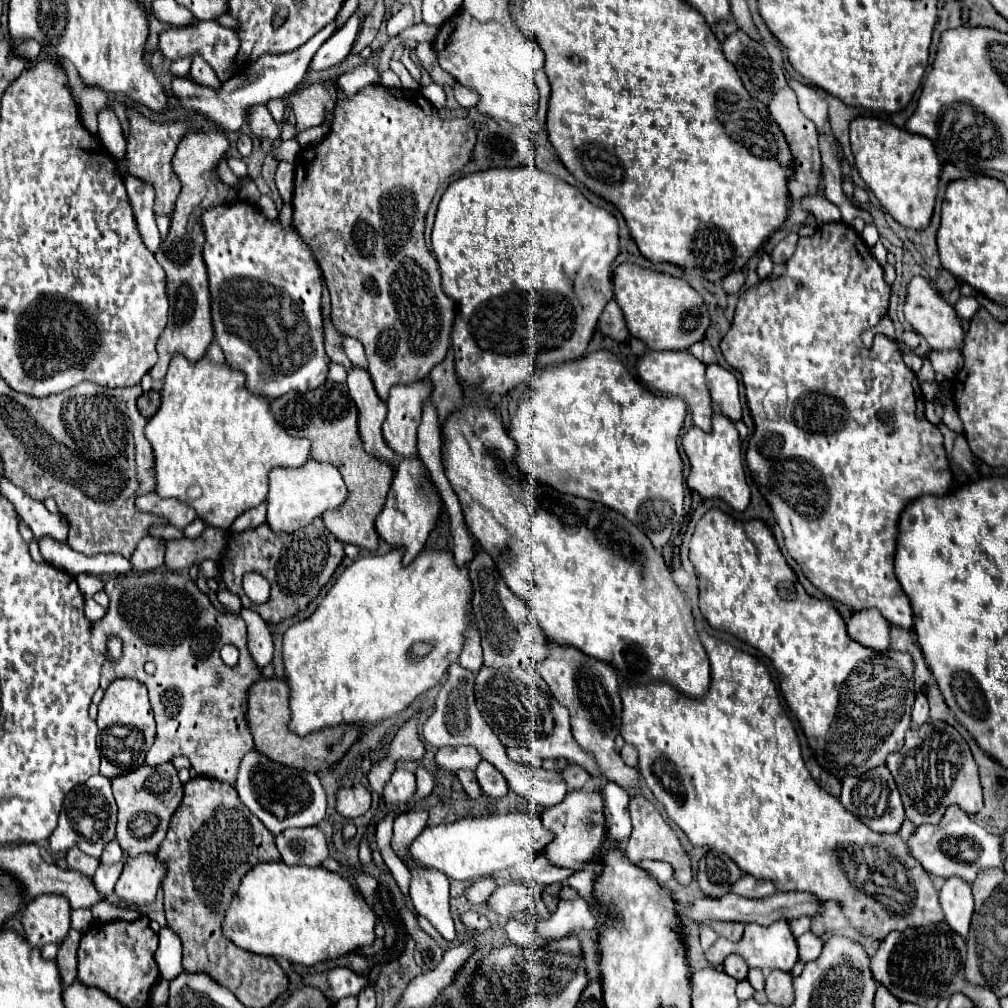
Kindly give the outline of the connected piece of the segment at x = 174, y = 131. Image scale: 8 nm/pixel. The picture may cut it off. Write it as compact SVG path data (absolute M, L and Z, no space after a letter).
M127 112L129 120L131 120L131 134L127 140L127 172L131 176L137 176L149 184L155 186L157 190L157 200L155 200L155 214L171 214L173 212L173 204L175 198L181 190L179 180L175 178L173 170L171 170L171 158L175 154L177 142L185 136L187 126L181 122L171 122L171 124L155 124L149 122L147 118L139 116L137 112Z

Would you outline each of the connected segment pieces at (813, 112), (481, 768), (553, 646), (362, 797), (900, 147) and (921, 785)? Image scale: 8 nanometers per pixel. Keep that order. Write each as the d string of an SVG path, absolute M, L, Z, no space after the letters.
M785 72L785 74L787 74L787 80L789 80L789 86L795 90L797 98L799 98L799 106L801 106L801 110L805 112L805 116L807 116L809 120L813 120L819 130L823 130L823 126L825 126L827 120L829 120L829 118L827 118L827 102L825 102L823 98L819 98L813 88L809 88L809 86L805 86L805 84L801 84L801 82L797 82L797 80L793 80L793 78L789 76L789 72Z
M481 760L479 766L475 768L475 776L477 776L477 782L479 782L483 794L487 794L487 796L503 798L509 792L509 786L507 786L503 774L499 774L499 770L495 770L495 766L491 766L485 760Z
M547 640L547 658L535 664L539 676L549 684L555 698L571 714L571 732L577 744L595 758L601 776L621 784L631 796L639 794L637 782L641 774L637 768L627 766L621 754L615 750L615 738L621 726L621 698L619 698L619 674L603 660L591 658L573 646L563 646Z
M351 786L339 792L337 810L341 816L353 820L357 816L365 816L371 808L371 792L363 786Z
M859 116L851 122L851 150L863 182L873 190L883 210L907 228L925 228L935 208L941 172L931 140L901 130L875 116Z
M929 722L919 728L911 728L905 736L905 748L889 754L887 768L891 770L901 792L907 820L911 820L915 826L939 824L945 810L953 804L971 816L983 808L977 764L967 742L953 726L943 722Z

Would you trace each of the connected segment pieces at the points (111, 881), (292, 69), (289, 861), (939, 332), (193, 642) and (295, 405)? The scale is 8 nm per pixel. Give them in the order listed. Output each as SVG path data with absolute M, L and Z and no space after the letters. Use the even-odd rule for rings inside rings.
M125 860L117 862L117 864L113 864L113 866L103 866L103 864L101 864L101 866L97 868L97 874L95 874L93 882L95 882L97 892L99 892L103 898L109 898L109 894L113 894L113 886L115 886L117 878L121 876L123 864L125 864Z
M335 22L327 24L315 38L311 38L311 42L307 42L307 46L301 46L299 50L291 52L291 54L281 54L281 56L263 56L255 66L251 66L249 70L243 70L241 74L233 76L231 80L227 80L223 84L223 88L217 92L197 86L193 80L189 78L175 77L172 80L171 96L179 100L179 104L189 110L189 112L199 112L203 114L207 120L211 120L219 130L223 132L235 132L243 126L245 122L245 110L249 106L255 104L267 104L269 100L277 100L277 98L287 98L289 94L293 94L297 90L297 86L301 84L303 76L309 70L309 62L313 60L315 52L319 50L319 46L335 32Z
M319 826L283 830L277 848L287 866L319 866L327 858L327 840Z
M915 276L907 286L905 300L905 320L913 326L917 334L921 334L933 350L961 350L963 348L963 328L951 304L947 304L939 292L931 286L923 276Z
M155 570L143 574L127 574L111 578L105 584L109 596L107 614L93 622L91 626L91 646L97 652L105 652L105 638L115 634L123 640L123 658L119 662L107 660L101 670L101 688L105 690L117 678L135 678L143 682L149 690L151 708L157 722L157 738L145 756L149 766L159 766L169 762L173 756L187 756L199 776L227 782L235 786L241 760L253 750L253 738L245 724L245 694L249 686L261 680L261 670L255 664L247 648L247 628L245 622L235 614L221 614L213 608L207 594L203 594L189 574L179 574L171 570ZM225 644L235 644L241 652L237 666L229 668L223 664L219 650ZM147 662L155 664L155 674L145 674L143 666Z
M325 380L323 386L317 390L305 392L305 394L285 394L281 398L275 398L269 402L271 412L279 426L285 428L285 432L293 438L309 438L311 440L311 458L317 462L329 462L339 466L339 472L349 488L349 502L343 506L343 510L323 514L325 528L341 542L355 544L365 550L377 550L379 536L375 532L375 518L383 510L383 504L387 500L387 492L393 478L393 468L379 462L377 458L371 458L363 446L361 438L357 434L357 410L351 402L349 390L345 384L335 384L331 380Z

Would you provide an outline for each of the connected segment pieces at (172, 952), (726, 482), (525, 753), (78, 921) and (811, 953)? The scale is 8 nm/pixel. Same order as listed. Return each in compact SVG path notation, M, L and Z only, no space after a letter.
M161 928L159 932L159 950L155 954L161 976L163 978L175 978L175 974L181 974L183 966L181 966L181 950L183 950L183 942L181 938L171 932L169 928Z
M721 412L713 414L711 426L713 426L711 432L691 428L681 438L683 450L691 464L687 484L691 490L699 492L701 498L723 498L735 510L745 510L751 494L749 494L749 486L745 480L745 470L743 470L739 432L735 430L733 422L727 416L723 416Z
M507 748L507 756L513 762L521 762L521 764L527 764L527 766L533 766L533 768L541 766L541 760L527 748Z
M73 910L71 912L71 928L77 932L85 932L93 922L93 916L89 910Z
M807 932L807 934L803 934L803 936L797 938L797 946L801 948L801 960L809 962L809 960L815 960L821 954L823 940L817 934Z

